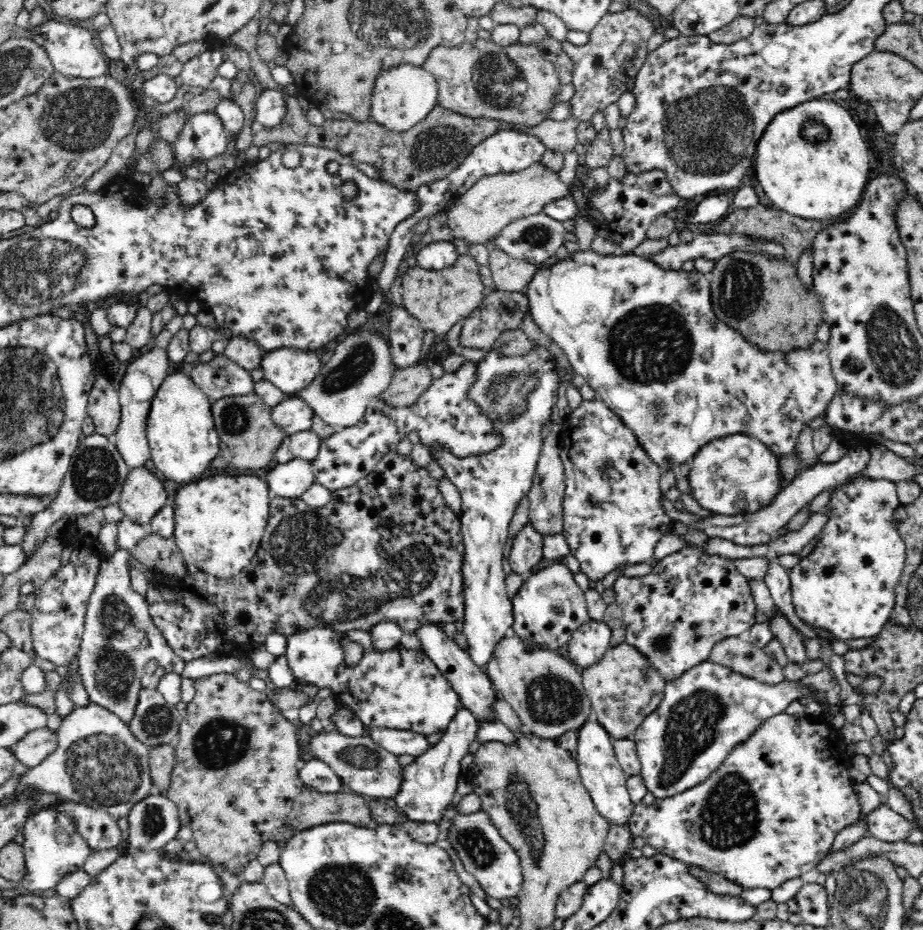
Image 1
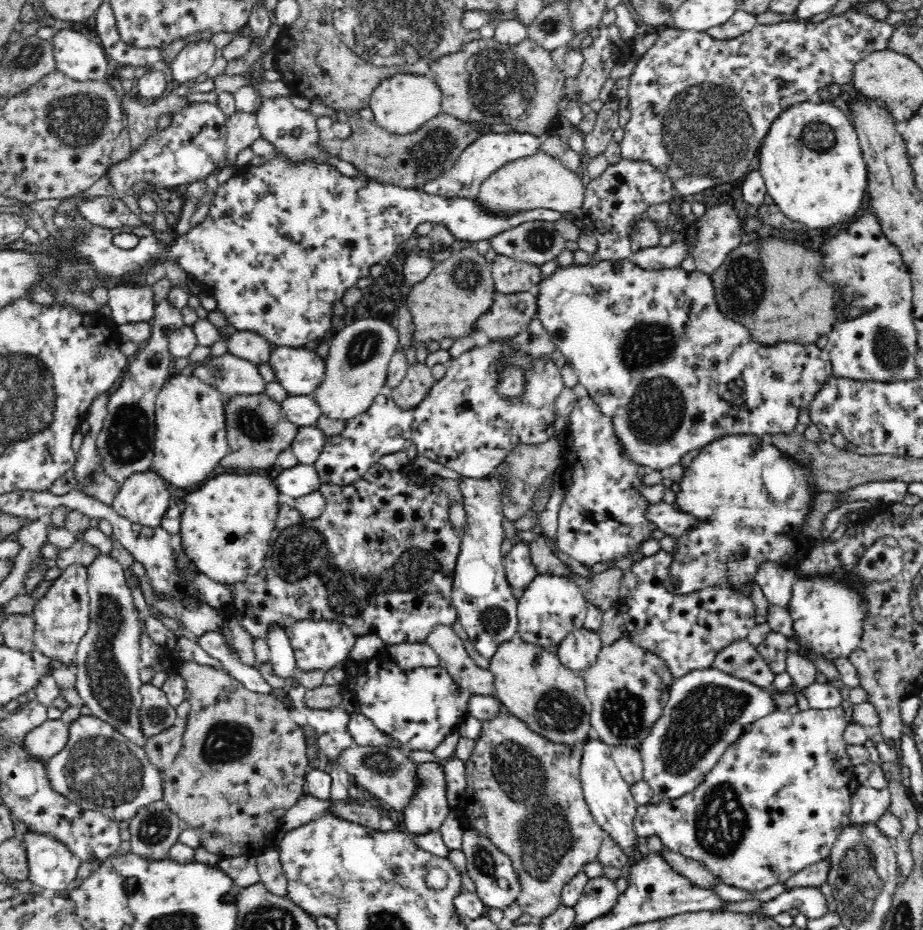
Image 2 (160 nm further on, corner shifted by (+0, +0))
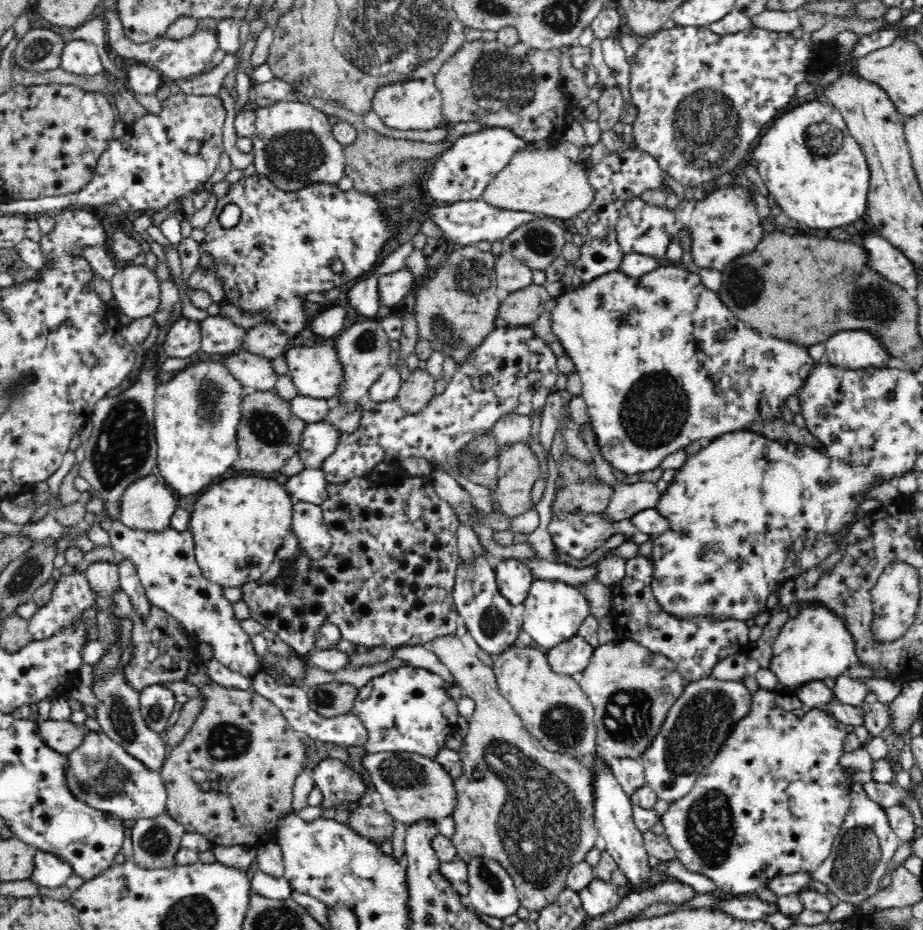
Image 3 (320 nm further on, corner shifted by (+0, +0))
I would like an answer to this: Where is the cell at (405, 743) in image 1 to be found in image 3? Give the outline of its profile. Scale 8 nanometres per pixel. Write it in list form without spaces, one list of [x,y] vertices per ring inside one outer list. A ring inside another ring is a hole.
[[[259,671],[250,678],[253,690],[264,698],[270,699],[282,711],[290,728],[296,732],[304,732],[306,741],[320,740],[344,746],[362,746],[368,738],[364,723],[352,712],[326,718],[318,714],[309,703],[306,688],[296,685],[284,685],[275,682],[272,675]]]

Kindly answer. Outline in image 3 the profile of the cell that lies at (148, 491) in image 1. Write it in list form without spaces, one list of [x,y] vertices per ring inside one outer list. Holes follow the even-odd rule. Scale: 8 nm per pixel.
[[[157,473],[136,480],[134,484],[126,487],[121,498],[119,521],[130,529],[138,529],[146,532],[164,532],[171,528],[171,518],[176,507],[176,498],[172,494],[174,490],[168,487]]]

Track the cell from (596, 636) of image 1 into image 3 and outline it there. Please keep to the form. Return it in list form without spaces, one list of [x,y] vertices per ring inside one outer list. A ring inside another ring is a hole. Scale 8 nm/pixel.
[[[576,635],[554,648],[547,649],[546,659],[554,673],[570,677],[586,668],[592,654],[592,646],[584,638]]]

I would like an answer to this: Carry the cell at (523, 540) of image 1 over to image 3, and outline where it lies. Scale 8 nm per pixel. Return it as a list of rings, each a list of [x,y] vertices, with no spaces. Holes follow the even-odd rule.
[[[517,559],[500,560],[494,575],[502,597],[512,606],[523,604],[534,581],[534,574],[528,566]]]

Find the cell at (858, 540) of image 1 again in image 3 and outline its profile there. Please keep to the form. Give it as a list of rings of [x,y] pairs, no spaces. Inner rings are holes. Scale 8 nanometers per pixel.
[[[800,604],[800,614],[784,622],[772,644],[769,670],[777,678],[776,691],[796,693],[807,682],[838,678],[847,673],[855,653],[854,639],[842,619],[822,606]]]

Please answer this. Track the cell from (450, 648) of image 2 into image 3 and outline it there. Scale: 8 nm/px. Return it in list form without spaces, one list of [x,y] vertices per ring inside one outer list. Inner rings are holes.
[[[455,634],[435,638],[432,641],[432,646],[433,652],[436,653],[440,662],[446,665],[446,668],[452,673],[455,682],[461,687],[462,695],[472,698],[475,703],[475,709],[468,719],[469,731],[463,738],[461,748],[458,751],[460,759],[462,759],[462,776],[454,779],[455,789],[457,790],[457,805],[452,816],[455,823],[455,832],[450,838],[456,848],[457,857],[466,864],[472,862],[474,858],[494,860],[500,863],[506,869],[506,872],[508,872],[508,875],[512,878],[516,886],[521,906],[524,906],[529,911],[540,911],[544,906],[552,904],[556,900],[556,897],[558,897],[558,894],[565,888],[570,868],[574,864],[578,864],[578,862],[583,862],[589,851],[595,848],[596,837],[599,835],[598,830],[595,828],[595,794],[593,787],[595,776],[597,775],[597,766],[580,765],[570,753],[566,754],[560,753],[560,751],[550,752],[546,750],[538,739],[528,733],[524,723],[522,723],[522,719],[515,713],[515,710],[506,698],[502,696],[493,667],[484,665],[476,655],[470,654],[466,650],[466,646],[464,646]]]

